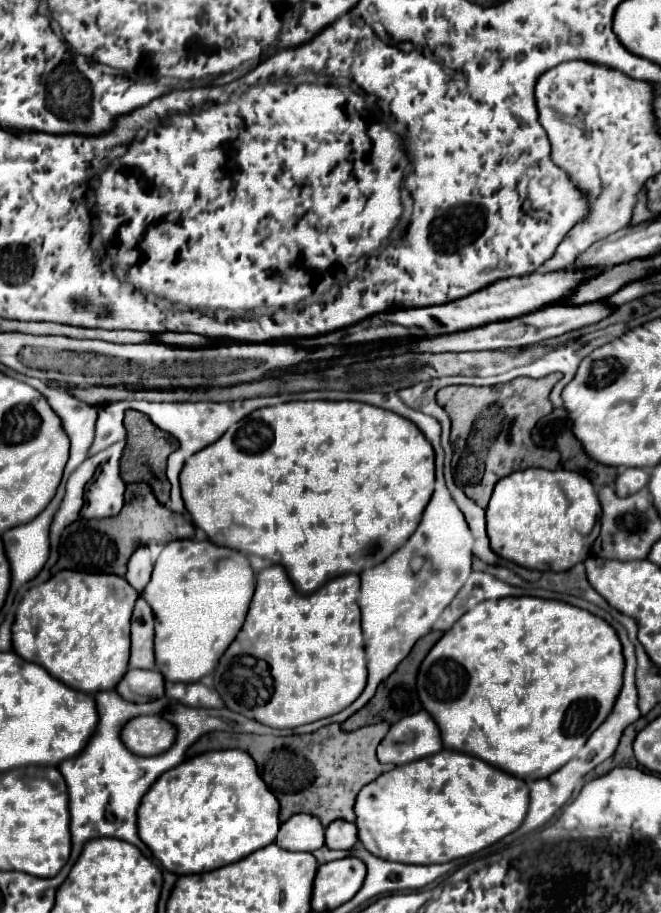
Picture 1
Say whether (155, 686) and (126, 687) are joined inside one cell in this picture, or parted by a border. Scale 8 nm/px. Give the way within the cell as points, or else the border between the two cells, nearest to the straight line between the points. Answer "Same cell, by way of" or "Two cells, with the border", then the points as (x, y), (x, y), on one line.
Same cell, by way of (139, 690)

